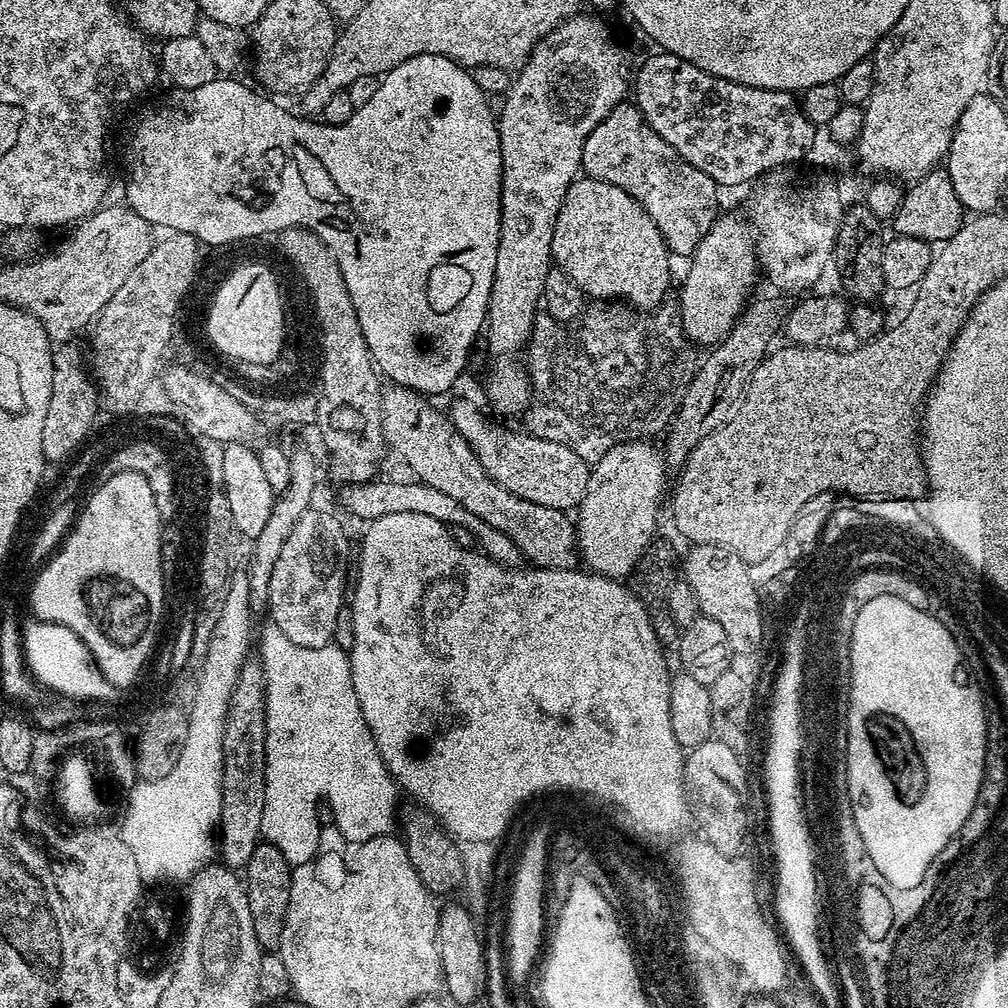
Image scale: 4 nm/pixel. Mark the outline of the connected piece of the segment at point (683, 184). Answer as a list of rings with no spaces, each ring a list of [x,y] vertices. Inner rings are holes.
[[[635,103],[617,104],[592,131],[586,138],[580,166],[585,177],[610,182],[610,186],[626,190],[630,198],[637,200],[642,210],[650,214],[654,226],[658,226],[669,253],[691,257],[718,219],[716,207],[720,200],[716,197],[718,186],[714,178],[681,158],[678,150],[644,121]]]

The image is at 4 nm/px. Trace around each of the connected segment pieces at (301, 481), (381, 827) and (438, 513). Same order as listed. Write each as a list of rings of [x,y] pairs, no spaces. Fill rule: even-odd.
[[[304,452],[291,453],[290,462],[290,486],[279,499],[272,505],[272,513],[262,534],[258,534],[251,541],[252,561],[248,564],[246,579],[248,582],[248,595],[256,606],[264,606],[268,603],[268,587],[270,586],[270,574],[274,574],[274,562],[278,562],[278,554],[282,554],[282,542],[290,538],[290,530],[294,530],[294,522],[303,512],[313,507],[312,495],[316,492],[316,464]]]
[[[268,626],[264,632],[264,637],[260,640],[259,663],[264,670],[264,713],[266,714],[266,750],[264,751],[264,761],[268,769],[264,775],[266,782],[266,806],[262,810],[262,826],[260,827],[261,837],[267,843],[278,846],[289,864],[305,864],[316,857],[321,851],[320,844],[320,820],[316,817],[316,803],[320,796],[328,796],[328,804],[332,807],[332,816],[336,819],[336,828],[341,832],[343,839],[349,844],[361,844],[370,838],[389,835],[396,824],[396,792],[398,785],[388,773],[388,767],[382,762],[378,754],[378,746],[370,734],[370,726],[366,726],[366,718],[362,718],[362,710],[358,706],[358,694],[354,694],[354,682],[352,681],[352,661],[349,653],[338,647],[334,643],[327,644],[321,648],[311,648],[310,646],[298,646],[298,642],[290,642],[282,630],[275,626]]]
[[[380,479],[364,480],[360,484],[345,483],[341,487],[344,489],[340,492],[340,500],[350,515],[357,516],[358,519],[364,520],[363,522],[371,522],[386,514],[406,514],[407,512],[427,514],[428,517],[438,518],[438,522],[449,526],[453,524],[466,526],[466,530],[472,534],[473,541],[478,545],[479,551],[499,564],[505,567],[519,568],[525,563],[518,546],[514,546],[514,542],[510,542],[510,538],[506,538],[506,534],[502,534],[502,530],[494,530],[494,526],[490,526],[490,522],[482,522],[482,518],[478,518],[478,514],[470,514],[470,510],[466,510],[466,506],[462,506],[454,498],[450,498],[450,494],[442,494],[442,490],[434,490],[434,486],[426,486],[419,482],[403,484],[400,480]]]

